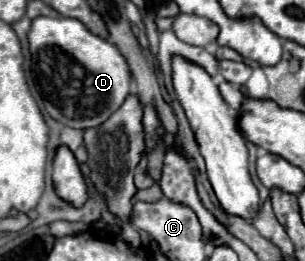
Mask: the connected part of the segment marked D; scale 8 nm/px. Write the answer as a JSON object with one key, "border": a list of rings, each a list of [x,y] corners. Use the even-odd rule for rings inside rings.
{"border":[[[38,16],[36,20],[32,20],[30,32],[28,32],[28,44],[30,44],[32,62],[38,72],[32,76],[36,78],[36,88],[42,96],[44,108],[54,120],[62,122],[64,126],[80,128],[80,130],[98,126],[112,112],[116,112],[122,106],[124,98],[130,94],[130,72],[124,56],[118,52],[118,48],[112,42],[94,36],[80,20]]]}

